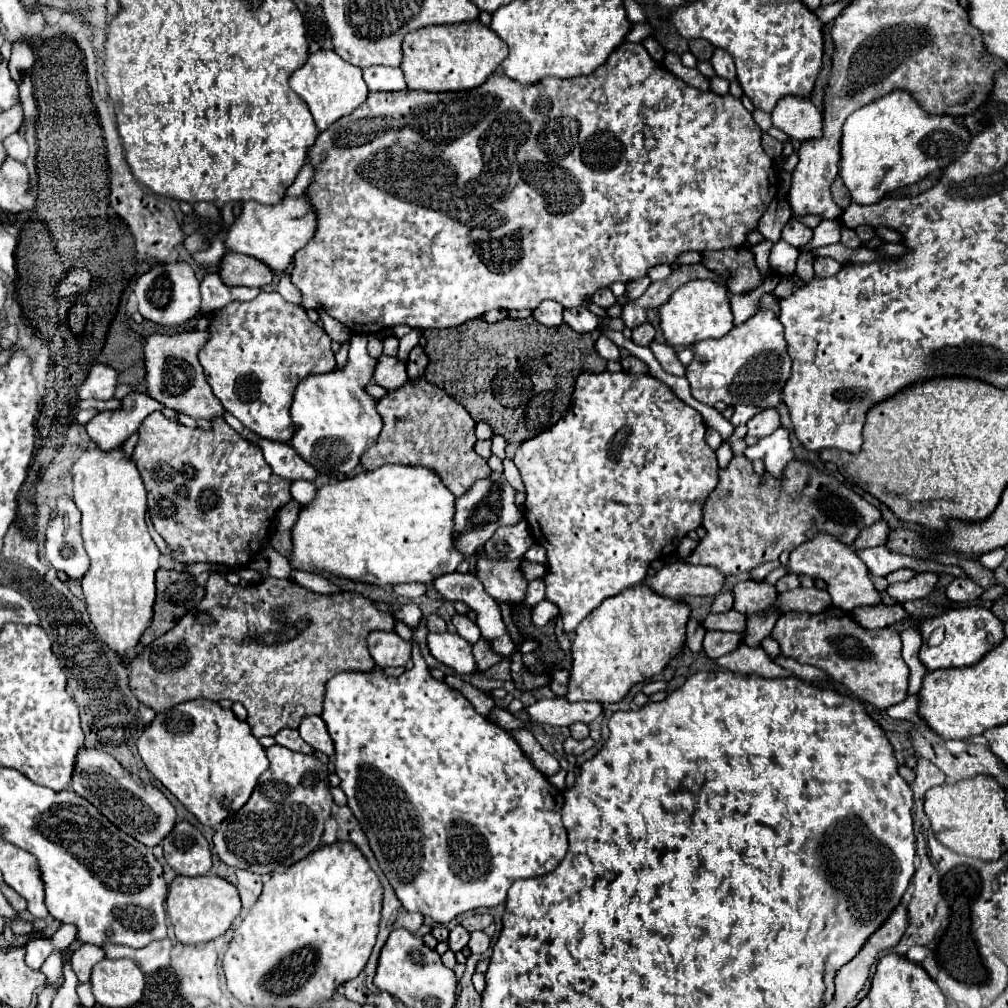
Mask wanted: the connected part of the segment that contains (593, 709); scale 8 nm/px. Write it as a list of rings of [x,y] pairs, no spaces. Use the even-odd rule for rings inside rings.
[[[566,698],[538,700],[526,708],[528,720],[532,724],[550,724],[550,726],[570,726],[574,722],[590,724],[600,716],[600,702],[566,702]]]

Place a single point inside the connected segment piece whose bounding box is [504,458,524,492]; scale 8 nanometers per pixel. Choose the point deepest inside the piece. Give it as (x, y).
(510, 471)

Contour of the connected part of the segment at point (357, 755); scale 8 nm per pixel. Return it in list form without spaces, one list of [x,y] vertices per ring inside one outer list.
[[[422,656],[420,662],[414,664],[412,670],[406,670],[402,676],[386,676],[380,666],[374,666],[370,672],[338,672],[326,684],[324,692],[324,710],[322,716],[324,724],[328,726],[330,738],[334,740],[336,748],[336,774],[340,778],[340,788],[348,796],[348,806],[358,818],[364,834],[370,840],[370,848],[376,854],[376,860],[386,874],[388,882],[396,890],[398,900],[408,912],[420,912],[430,916],[434,922],[450,922],[462,912],[476,910],[476,908],[494,908],[506,900],[506,892],[514,880],[520,878],[534,878],[552,872],[568,852],[568,838],[566,830],[560,820],[560,810],[564,804],[564,794],[556,790],[548,778],[532,764],[532,760],[524,754],[520,744],[512,738],[510,732],[502,730],[500,726],[492,724],[488,718],[480,716],[470,702],[454,688],[436,680],[430,670],[426,668]]]

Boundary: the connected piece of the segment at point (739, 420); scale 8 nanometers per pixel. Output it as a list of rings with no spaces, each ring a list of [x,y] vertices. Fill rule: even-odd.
[[[738,404],[734,406],[734,416],[732,416],[732,424],[738,426],[738,424],[746,424],[754,414],[760,414],[764,408],[758,408],[758,406],[746,406],[746,404]]]

